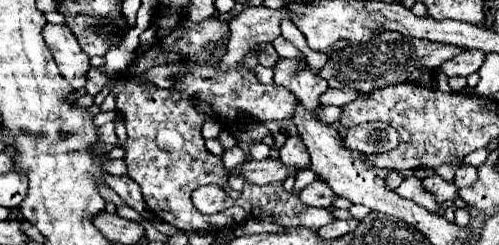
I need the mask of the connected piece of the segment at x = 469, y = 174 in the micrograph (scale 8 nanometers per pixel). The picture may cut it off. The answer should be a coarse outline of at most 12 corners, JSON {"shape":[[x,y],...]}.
{"shape":[[474,165],[456,169],[454,185],[458,189],[474,185],[478,169]]}

